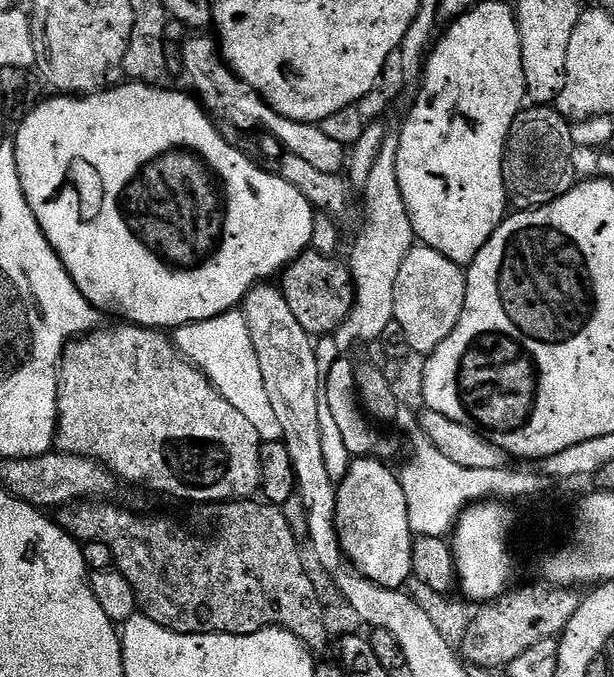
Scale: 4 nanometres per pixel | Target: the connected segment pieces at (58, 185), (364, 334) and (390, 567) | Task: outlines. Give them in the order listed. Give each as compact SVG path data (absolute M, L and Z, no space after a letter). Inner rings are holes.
M124 82L115 88L109 88L106 92L93 92L91 94L56 94L53 100L48 98L41 99L40 103L32 109L31 114L25 120L19 121L14 137L16 146L16 165L18 166L18 178L22 182L22 190L26 202L30 206L30 210L34 214L34 218L38 218L38 226L42 226L42 234L46 234L46 238L50 242L50 246L58 254L58 258L62 262L62 266L66 266L66 270L70 274L70 278L74 282L74 286L78 286L78 290L86 298L86 302L90 302L96 307L97 312L116 316L121 321L129 324L139 324L141 328L154 328L157 330L175 330L181 328L183 324L193 324L194 322L202 322L209 320L215 316L222 315L223 312L231 312L239 309L244 303L248 291L256 287L261 282L271 281L273 278L279 277L284 269L288 267L292 261L297 260L304 252L309 251L312 242L312 222L314 219L314 209L308 204L306 198L290 185L289 182L283 181L282 178L273 176L261 167L259 163L251 155L244 155L240 152L237 145L227 140L218 129L215 128L213 117L202 107L199 99L193 98L187 91L184 92L167 92L164 86L153 86L151 84L137 84L135 82Z
M381 151L380 157L374 162L374 170L370 170L370 178L362 195L364 226L352 248L350 259L352 283L356 285L356 306L346 322L334 333L334 341L344 354L348 354L355 344L379 341L382 330L390 326L394 319L394 285L398 283L398 270L402 270L402 262L406 262L406 254L416 240L406 202L402 198L402 186L398 186L395 151Z
M356 458L353 459L352 465L348 467L348 473L344 475L343 480L339 481L336 490L336 531L340 534L340 549L343 550L345 557L349 564L356 569L357 572L361 572L370 582L374 582L378 586L383 588L399 588L405 587L404 583L410 580L412 576L412 542L413 534L412 527L408 521L408 507L406 506L406 494L402 490L400 485L399 475L395 471L391 472L387 468L385 461L380 458Z

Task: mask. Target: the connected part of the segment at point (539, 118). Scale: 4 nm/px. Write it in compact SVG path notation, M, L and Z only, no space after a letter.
M528 106L514 118L510 126L508 141L504 143L504 161L502 162L502 178L504 192L508 195L508 203L516 212L530 212L566 195L578 183L576 177L576 152L578 145L572 136L573 125L567 116L557 112L552 106Z

